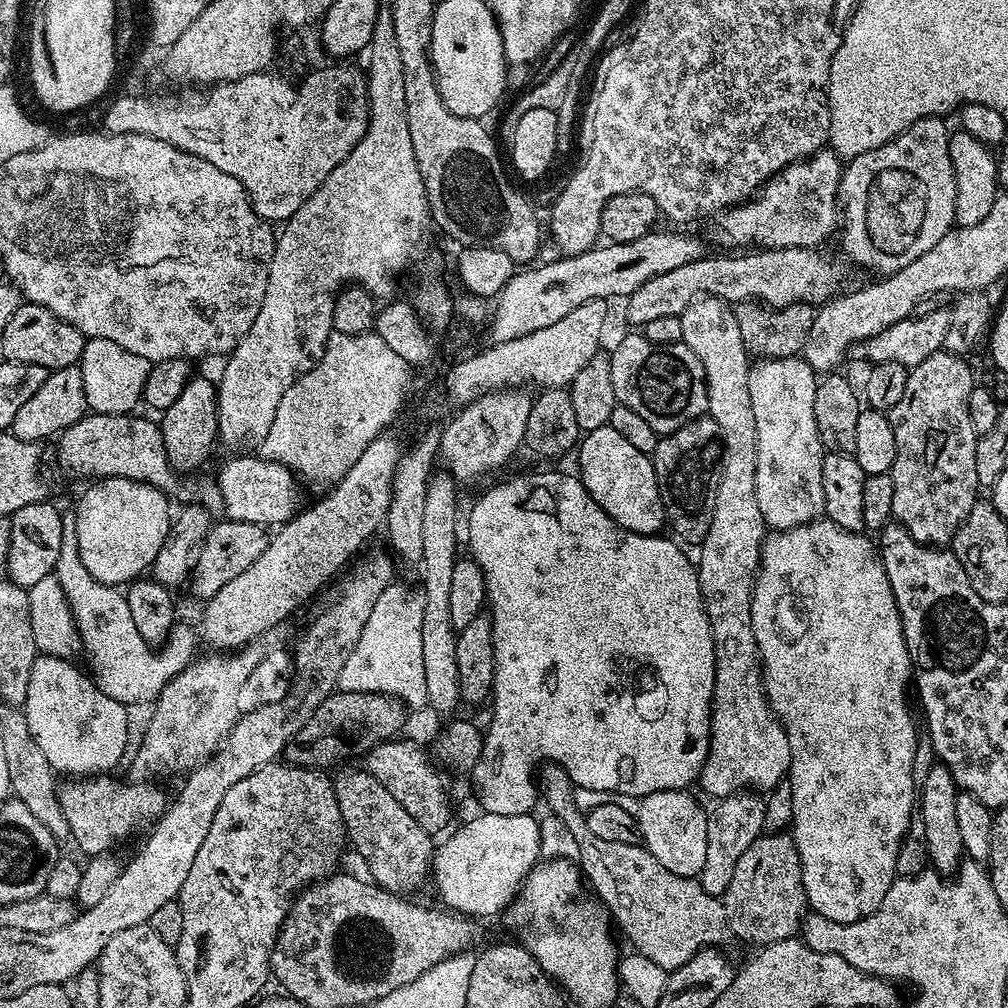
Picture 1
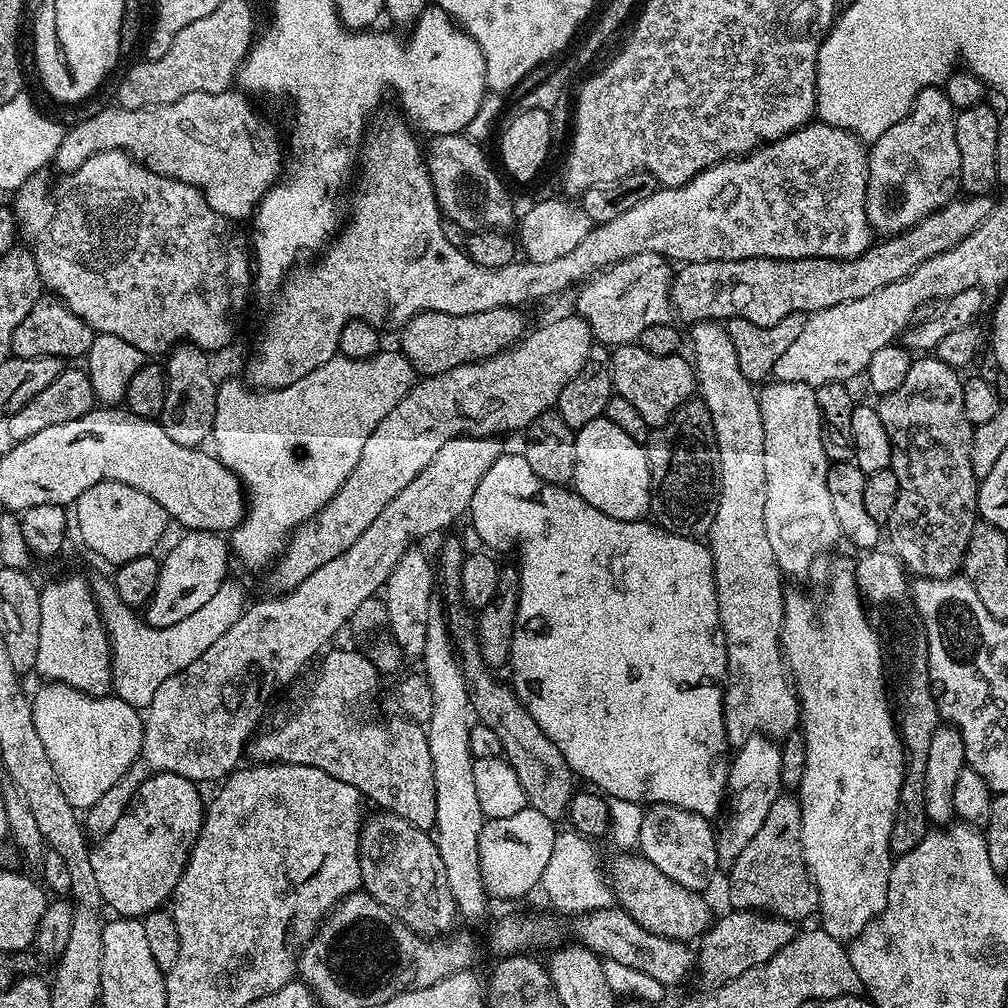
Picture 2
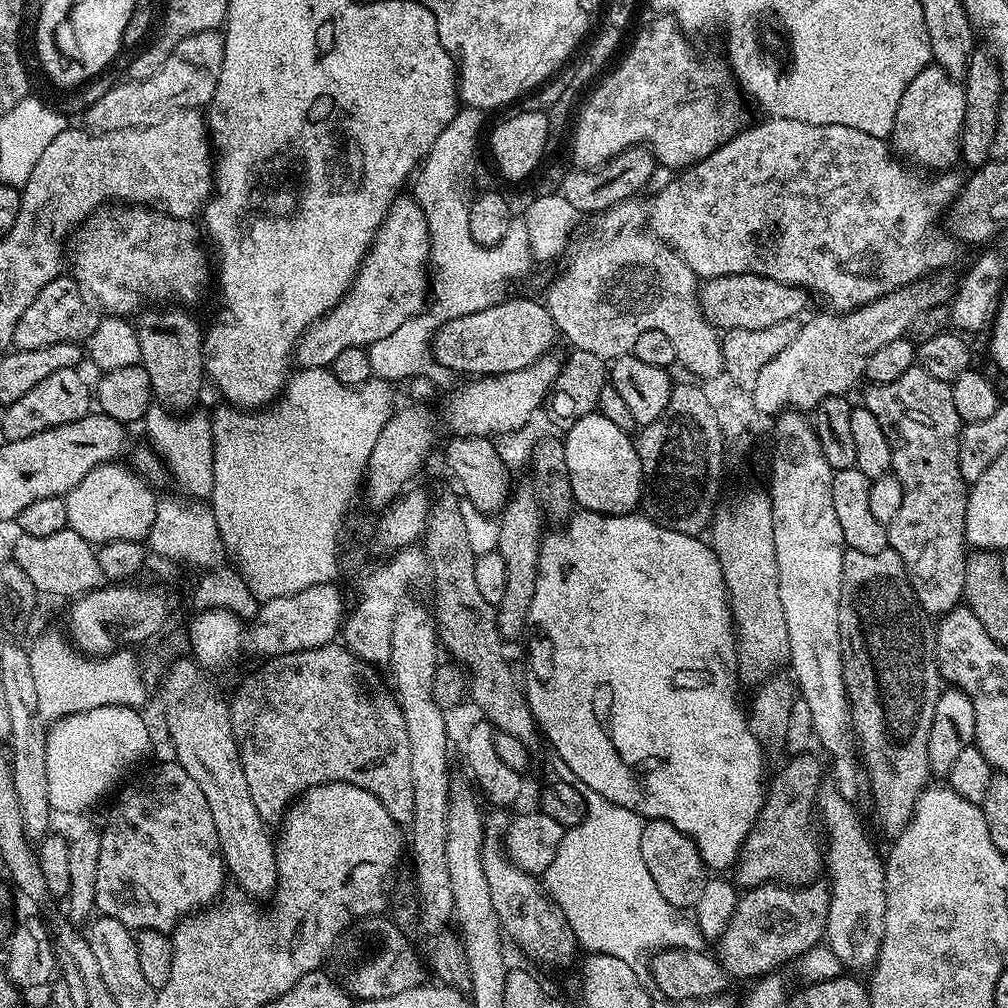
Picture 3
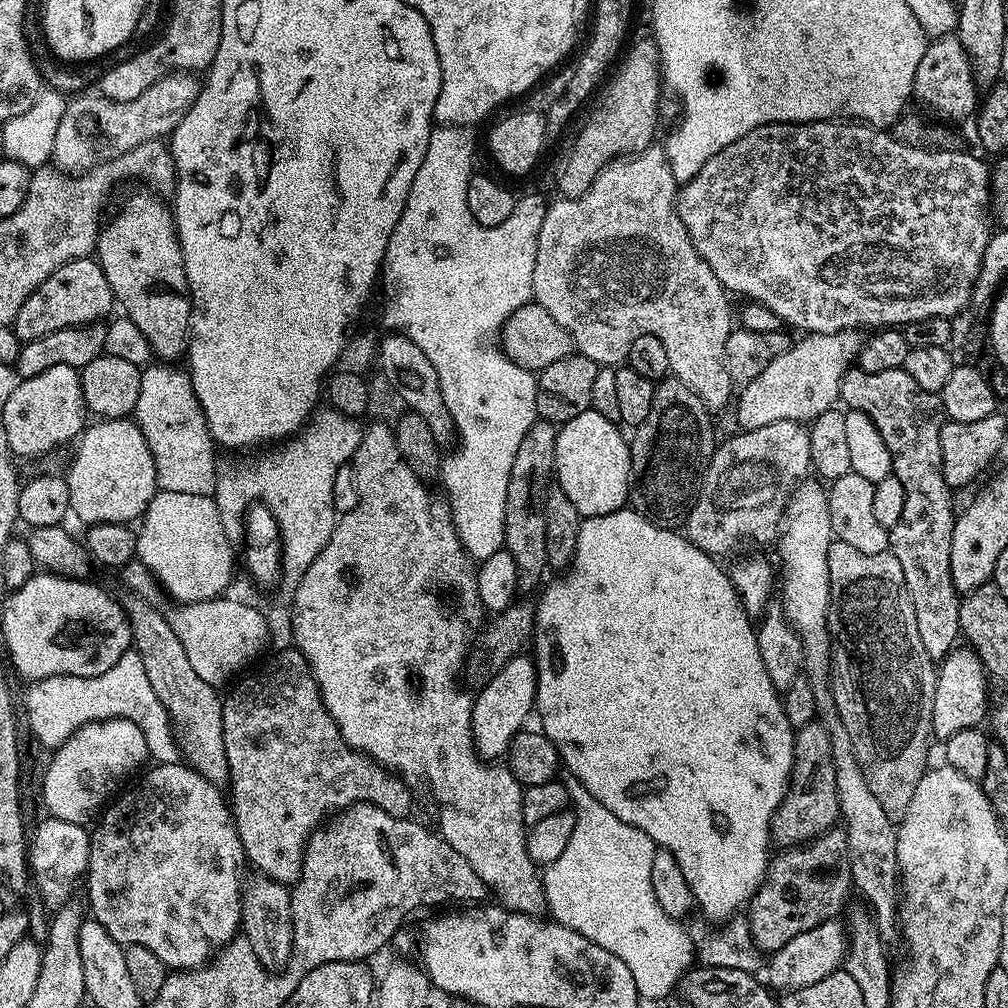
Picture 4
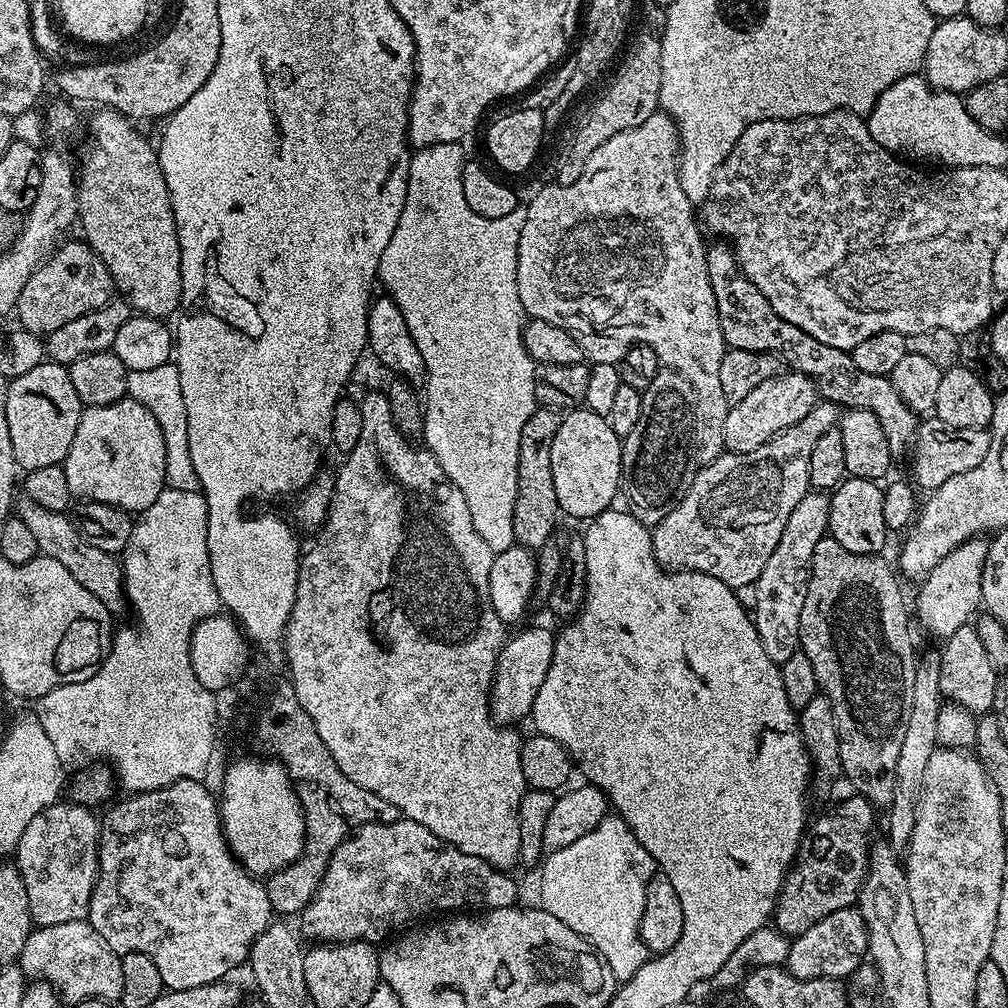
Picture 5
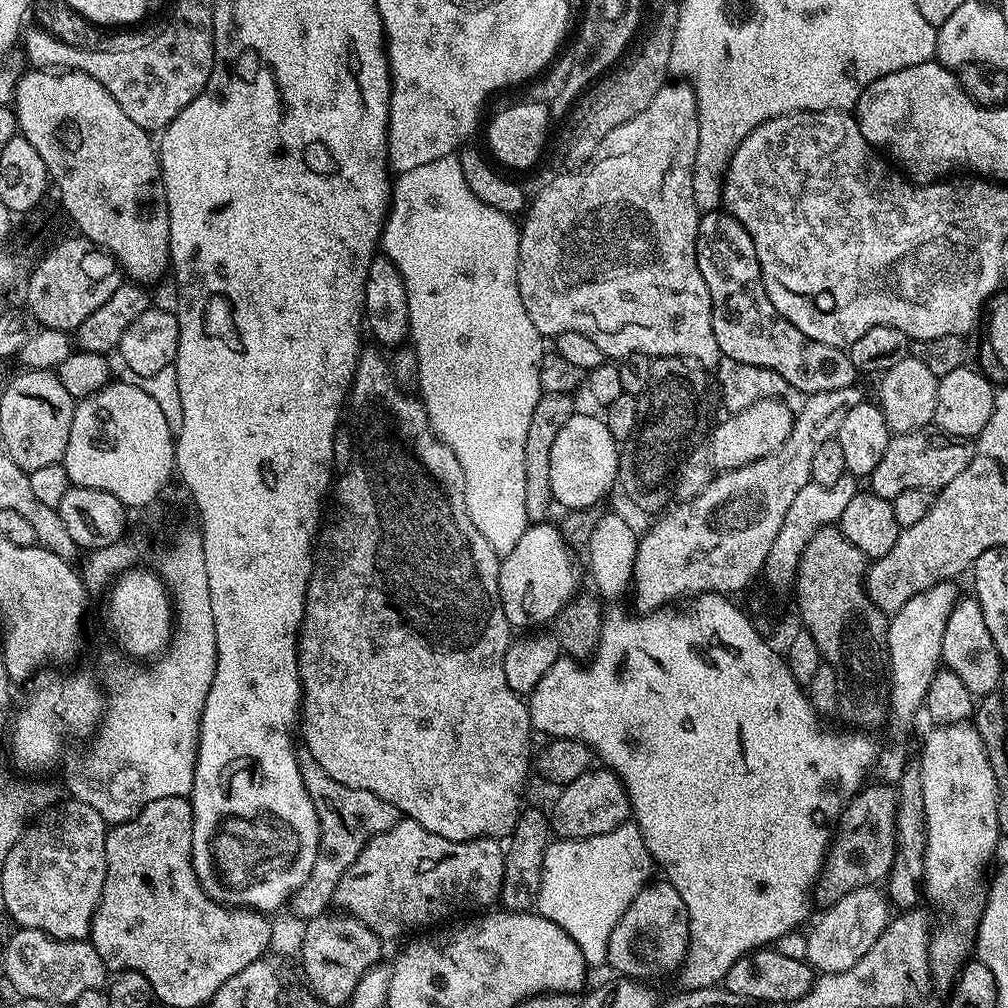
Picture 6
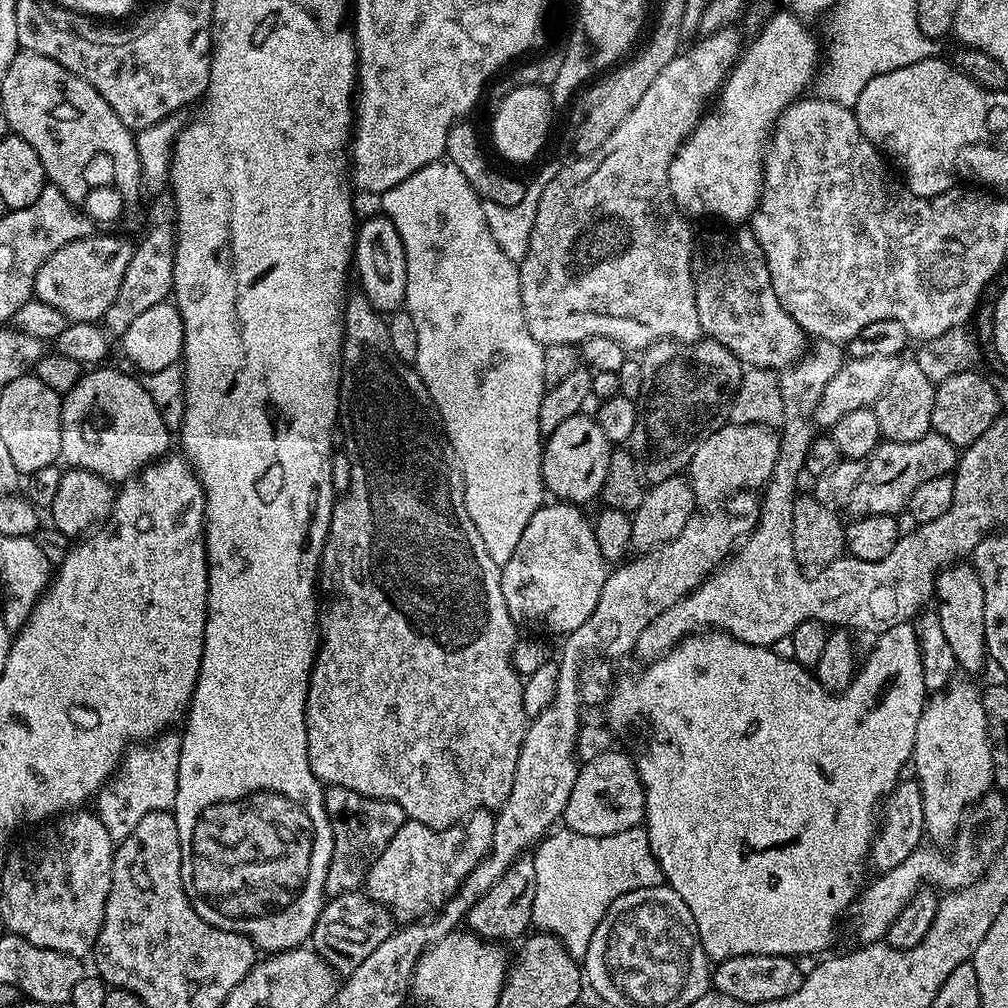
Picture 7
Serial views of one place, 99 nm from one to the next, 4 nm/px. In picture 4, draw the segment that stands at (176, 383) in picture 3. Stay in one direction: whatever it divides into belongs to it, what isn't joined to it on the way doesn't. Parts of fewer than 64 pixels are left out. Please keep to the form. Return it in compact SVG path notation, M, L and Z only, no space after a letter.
M151 191L136 192L124 200L124 205L116 212L112 221L105 223L100 229L100 237L96 243L95 255L101 270L106 274L106 282L110 282L112 295L123 315L142 334L146 334L146 342L150 342L153 357L164 362L176 362L188 351L190 321L192 318L192 301L188 294L188 279L184 269L184 259L180 253L180 239L176 236L176 222L171 207L163 204L159 195Z

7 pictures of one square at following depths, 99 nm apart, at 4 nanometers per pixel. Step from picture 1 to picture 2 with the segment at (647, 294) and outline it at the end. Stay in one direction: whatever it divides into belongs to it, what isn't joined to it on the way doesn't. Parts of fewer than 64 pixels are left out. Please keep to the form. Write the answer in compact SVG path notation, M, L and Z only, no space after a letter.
M987 195L951 200L946 207L918 222L909 232L885 239L853 260L827 260L821 256L775 260L759 256L684 264L672 282L675 315L687 322L727 322L741 316L758 326L774 326L774 322L782 322L782 318L795 312L811 314L854 298L866 298L866 294L874 294L874 290L882 290L882 286L890 286L890 282L906 278L915 268L922 266L922 262L934 258L934 254L942 254L958 246L958 242L969 236L992 212L992 199L991 195Z

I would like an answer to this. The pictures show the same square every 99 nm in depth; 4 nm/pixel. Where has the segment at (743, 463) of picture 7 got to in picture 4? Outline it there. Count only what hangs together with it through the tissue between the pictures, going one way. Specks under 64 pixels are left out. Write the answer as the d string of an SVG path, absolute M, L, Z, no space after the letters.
M859 331L835 332L822 334L814 332L805 335L805 340L793 343L754 382L739 389L736 404L736 420L741 429L770 426L770 422L799 420L811 422L827 408L833 407L840 400L842 378L848 369L857 363L862 336Z

